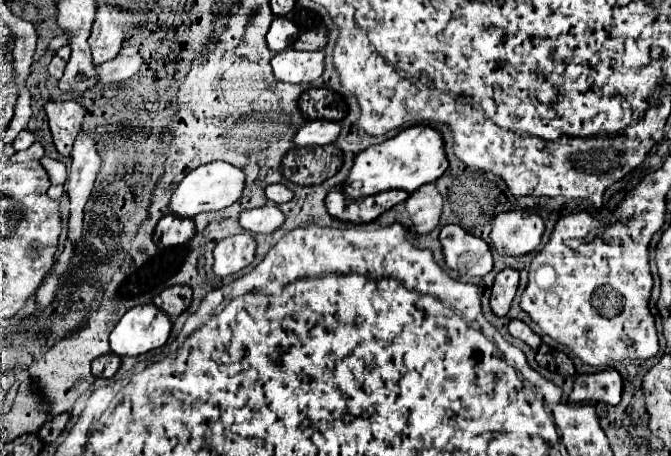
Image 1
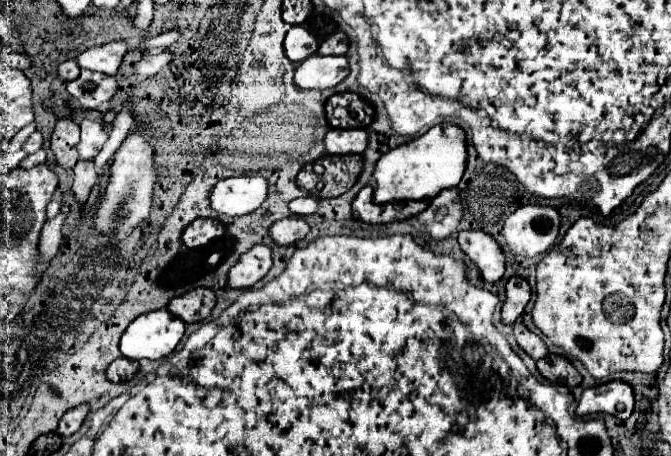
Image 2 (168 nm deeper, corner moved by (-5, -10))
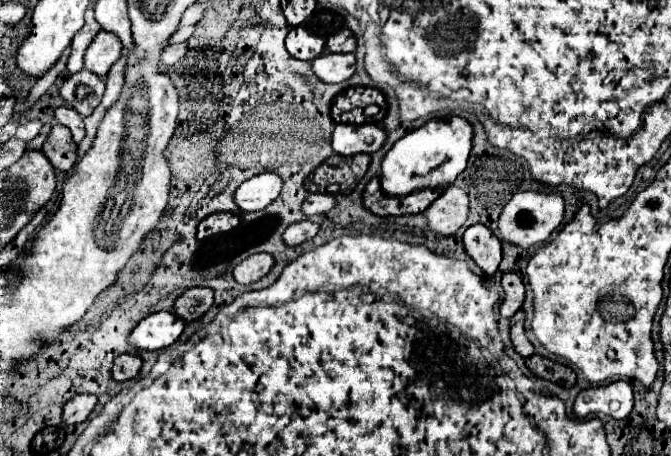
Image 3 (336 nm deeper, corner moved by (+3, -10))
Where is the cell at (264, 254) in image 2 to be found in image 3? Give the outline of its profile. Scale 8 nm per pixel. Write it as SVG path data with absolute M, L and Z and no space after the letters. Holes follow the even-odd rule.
M262 252L262 254L252 254L250 258L242 260L242 262L234 268L234 280L236 280L238 284L248 286L248 284L260 280L264 274L268 274L270 268L272 268L272 264L274 264L272 254L264 254L264 252Z

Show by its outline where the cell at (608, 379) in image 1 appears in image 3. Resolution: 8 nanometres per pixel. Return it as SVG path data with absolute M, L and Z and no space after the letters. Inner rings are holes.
M618 380L606 386L582 390L576 396L573 413L580 418L588 414L606 414L616 420L622 420L632 412L632 406L634 406L632 386L624 380Z

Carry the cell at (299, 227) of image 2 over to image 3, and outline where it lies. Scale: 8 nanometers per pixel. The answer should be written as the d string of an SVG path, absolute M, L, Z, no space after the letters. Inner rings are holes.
M302 220L296 224L290 224L284 232L284 242L286 246L298 246L306 240L310 240L314 234L318 232L318 224L310 222L310 220Z

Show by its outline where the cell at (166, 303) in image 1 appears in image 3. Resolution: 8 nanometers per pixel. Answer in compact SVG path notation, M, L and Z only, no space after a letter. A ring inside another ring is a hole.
M200 286L190 288L182 296L178 296L174 312L186 322L194 322L212 306L212 302L214 302L214 292L210 288L200 288Z

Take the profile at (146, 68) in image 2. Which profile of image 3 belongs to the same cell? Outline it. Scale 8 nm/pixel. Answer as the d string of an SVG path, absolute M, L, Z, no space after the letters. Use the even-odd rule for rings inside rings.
M186 42L166 46L160 58L162 58L162 64L164 64L164 66L172 66L172 64L174 64L174 62L178 62L184 54L186 54Z

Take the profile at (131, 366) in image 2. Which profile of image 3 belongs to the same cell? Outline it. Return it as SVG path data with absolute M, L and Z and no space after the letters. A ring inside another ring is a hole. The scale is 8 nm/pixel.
M122 354L114 360L114 366L112 366L112 380L130 380L134 378L138 372L140 372L140 366L142 366L142 360L140 356L136 354Z

